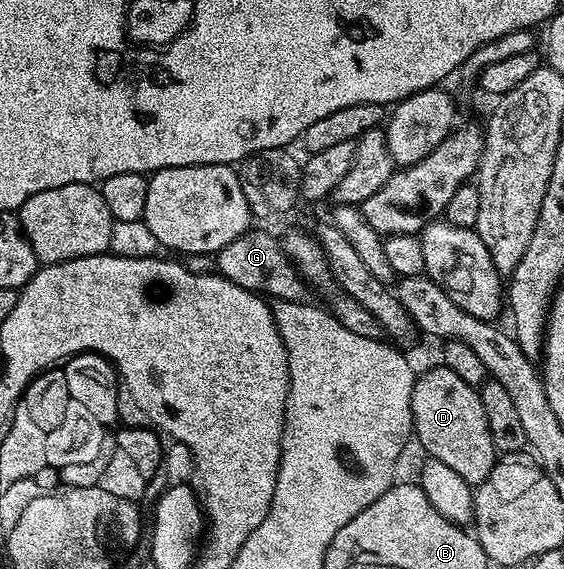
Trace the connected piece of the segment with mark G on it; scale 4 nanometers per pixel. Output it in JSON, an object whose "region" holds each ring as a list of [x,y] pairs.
{"region":[[[248,228],[247,232],[237,235],[233,243],[221,247],[217,254],[217,269],[233,283],[246,289],[254,289],[260,295],[278,301],[302,301],[308,295],[308,282],[295,268],[290,257],[283,249],[283,242],[277,236],[263,229]]]}

